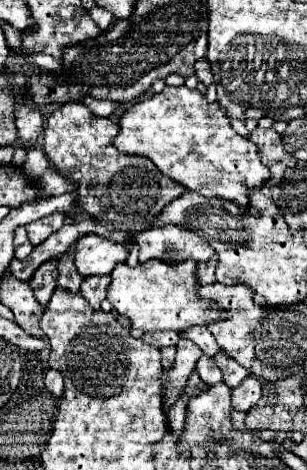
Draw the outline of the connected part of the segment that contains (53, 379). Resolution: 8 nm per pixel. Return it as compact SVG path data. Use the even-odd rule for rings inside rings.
M50 369L47 371L44 378L44 383L48 391L56 397L62 397L64 394L64 377L58 371Z

